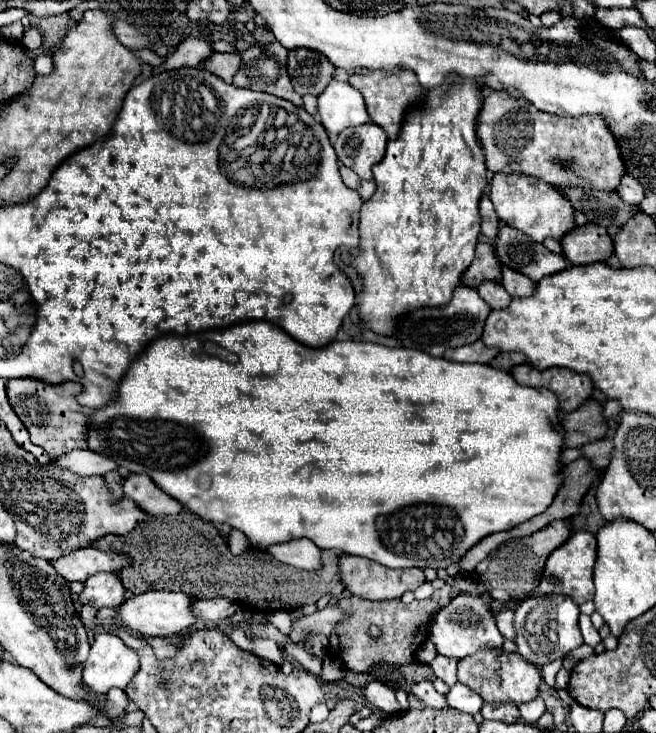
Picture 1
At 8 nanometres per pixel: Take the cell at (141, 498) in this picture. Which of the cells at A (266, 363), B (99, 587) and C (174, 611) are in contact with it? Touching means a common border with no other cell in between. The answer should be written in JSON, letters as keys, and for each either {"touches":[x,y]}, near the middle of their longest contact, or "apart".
{"A":{"touches":[161,488]},"B":"apart","C":"apart"}

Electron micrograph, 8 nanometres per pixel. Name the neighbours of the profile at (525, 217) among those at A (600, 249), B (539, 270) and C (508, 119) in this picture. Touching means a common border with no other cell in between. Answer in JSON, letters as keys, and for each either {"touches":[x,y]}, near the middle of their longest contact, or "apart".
{"A":{"touches":[566,233]},"B":{"touches":[523,232]},"C":{"touches":[529,177]}}

